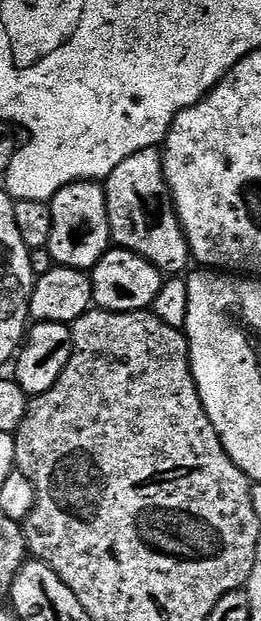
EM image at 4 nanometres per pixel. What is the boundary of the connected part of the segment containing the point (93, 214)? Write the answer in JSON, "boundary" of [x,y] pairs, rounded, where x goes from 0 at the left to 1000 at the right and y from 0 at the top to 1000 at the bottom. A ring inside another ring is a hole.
{"boundary":[[[307,290],[222,306],[192,327],[207,345],[207,370],[192,370],[184,406],[234,432],[352,433],[418,404],[429,378],[395,301],[349,290]]]}

